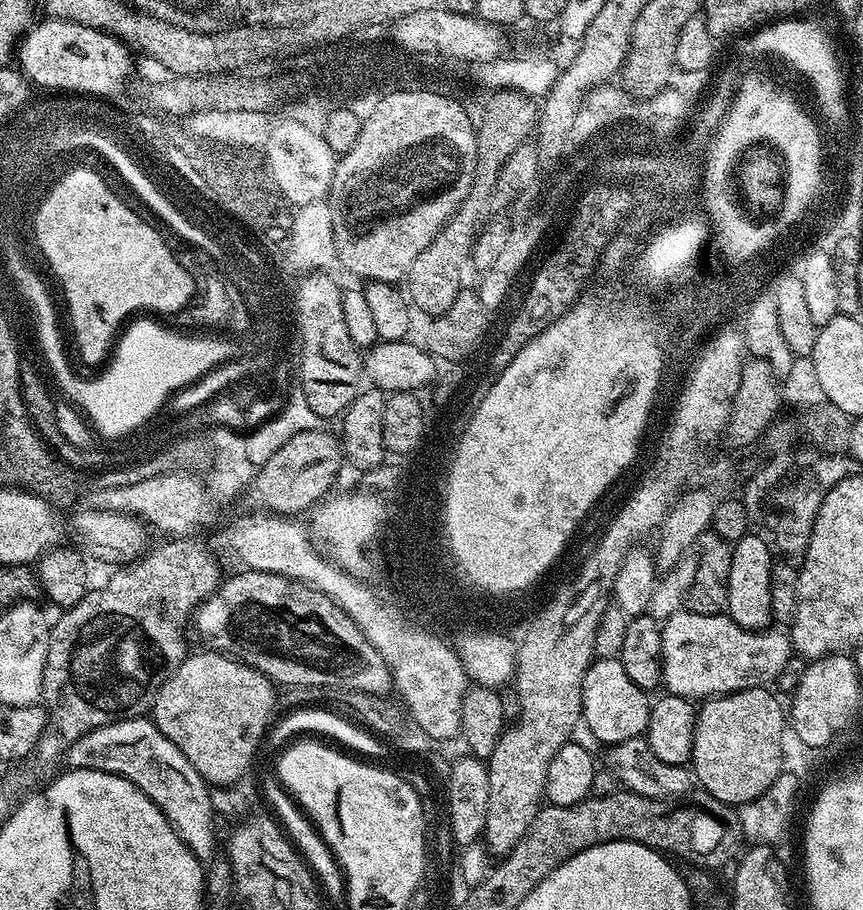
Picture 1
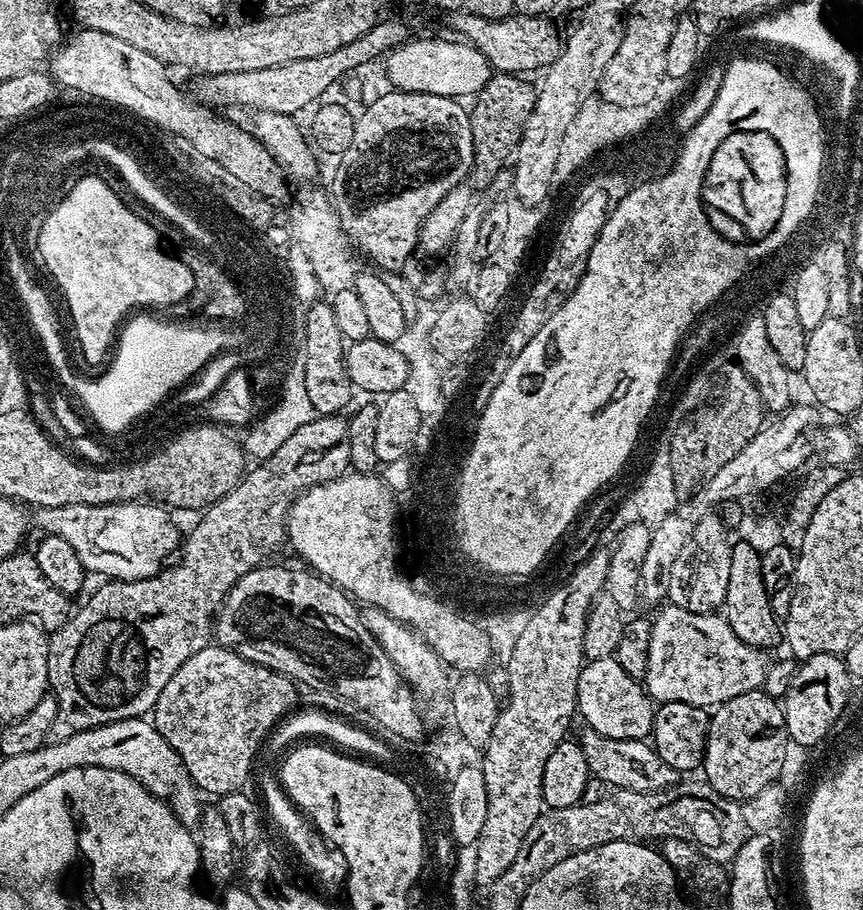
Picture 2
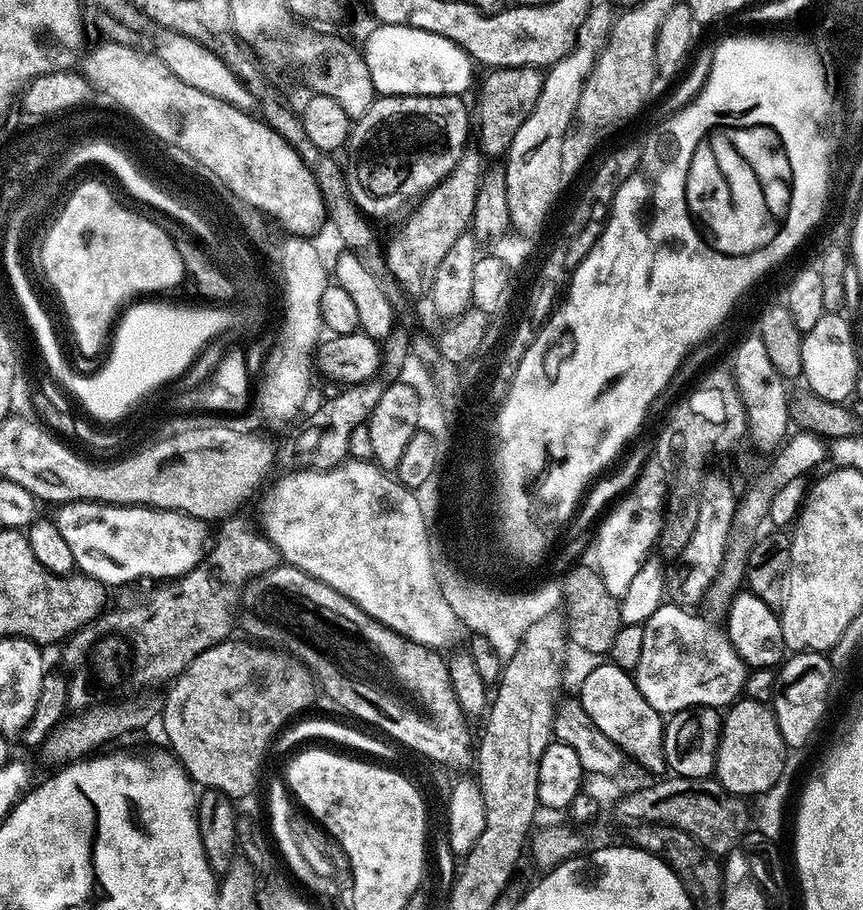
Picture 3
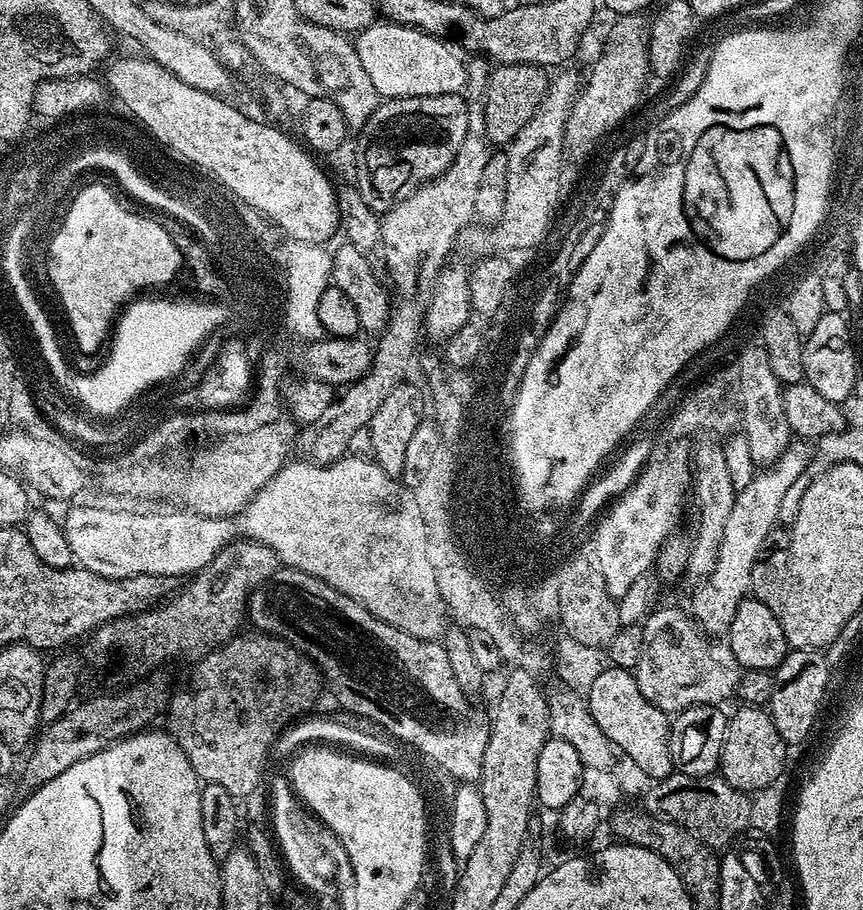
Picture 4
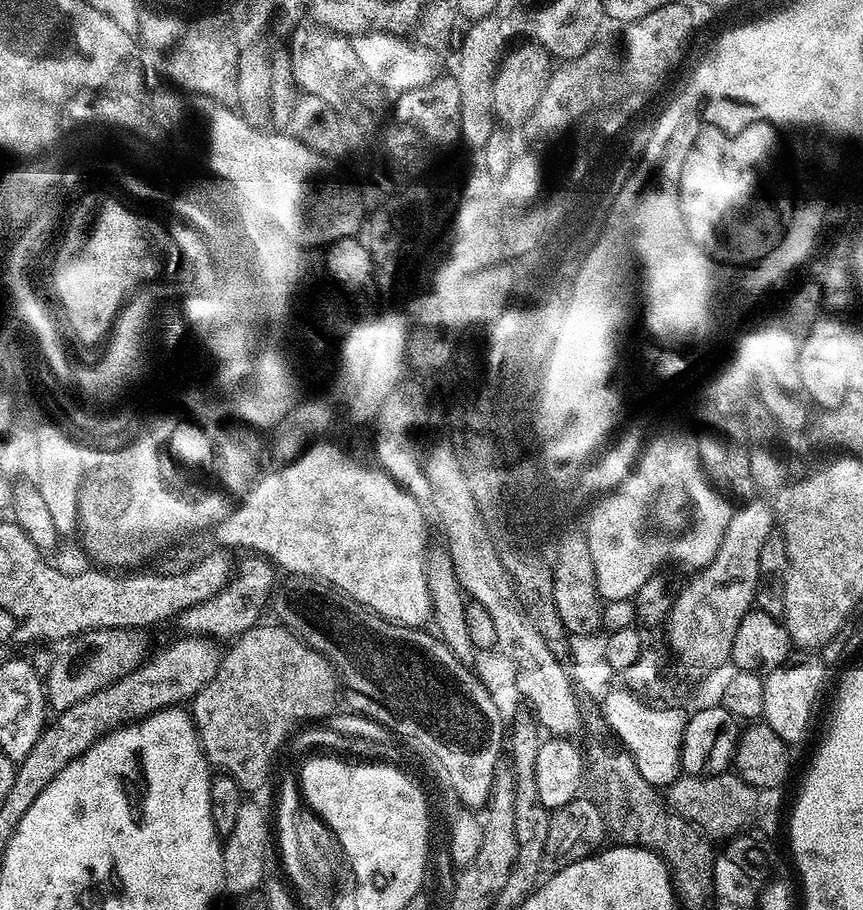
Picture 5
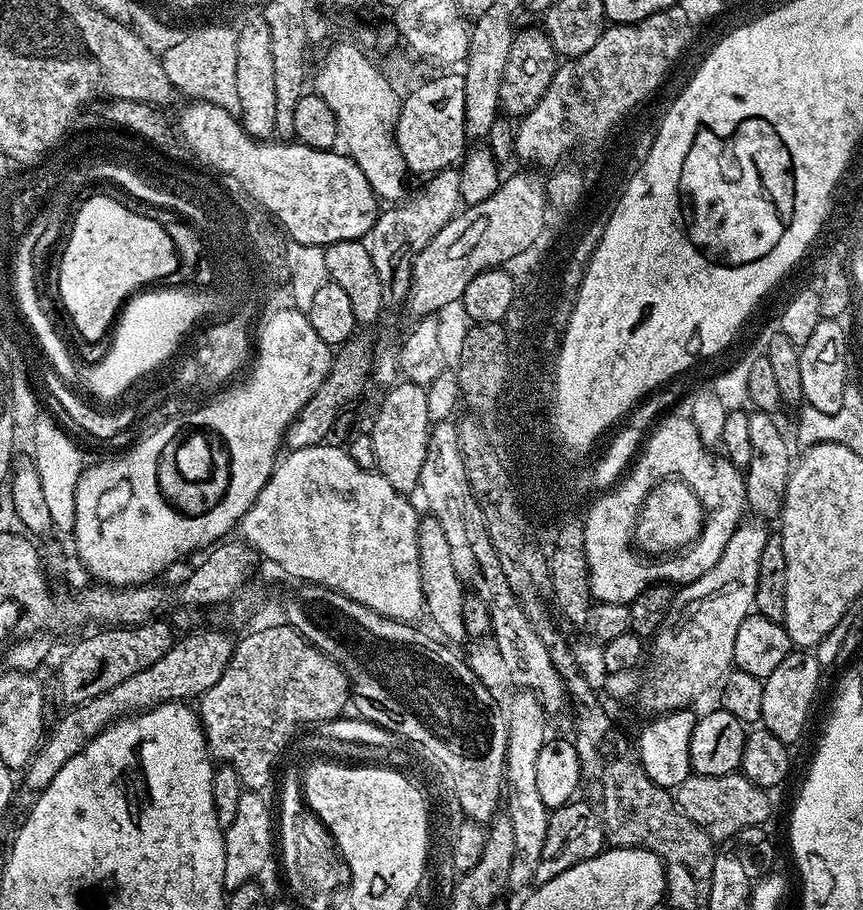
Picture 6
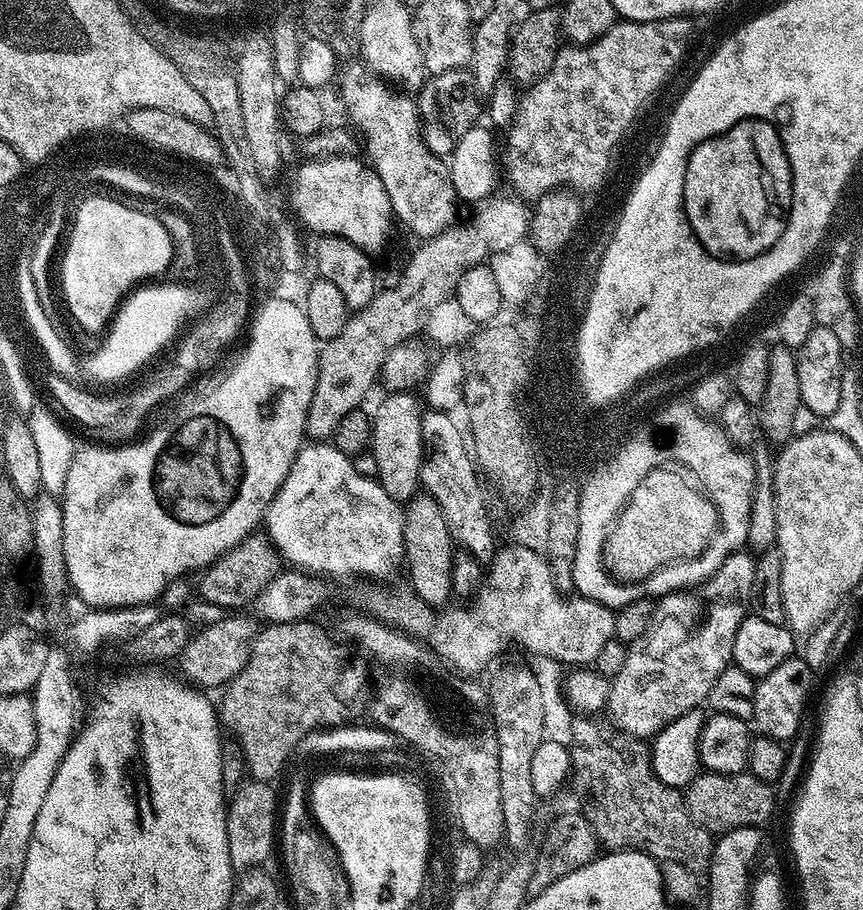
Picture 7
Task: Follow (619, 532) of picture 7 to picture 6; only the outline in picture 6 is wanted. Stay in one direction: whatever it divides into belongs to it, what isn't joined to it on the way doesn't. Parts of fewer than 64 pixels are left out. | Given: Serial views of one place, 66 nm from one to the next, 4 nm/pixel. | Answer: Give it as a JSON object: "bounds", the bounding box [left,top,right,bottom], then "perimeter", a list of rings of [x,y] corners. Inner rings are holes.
{"bounds":[634,478,706,554],"perimeter":[[[679,478],[661,479],[645,497],[648,504],[637,514],[634,544],[641,553],[676,554],[695,543],[704,526],[706,513],[690,485]]]}

